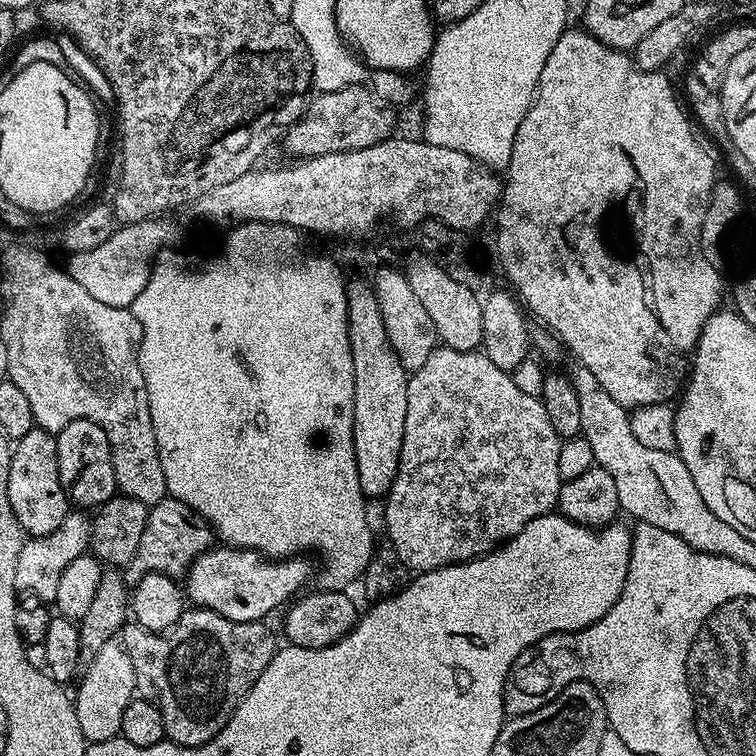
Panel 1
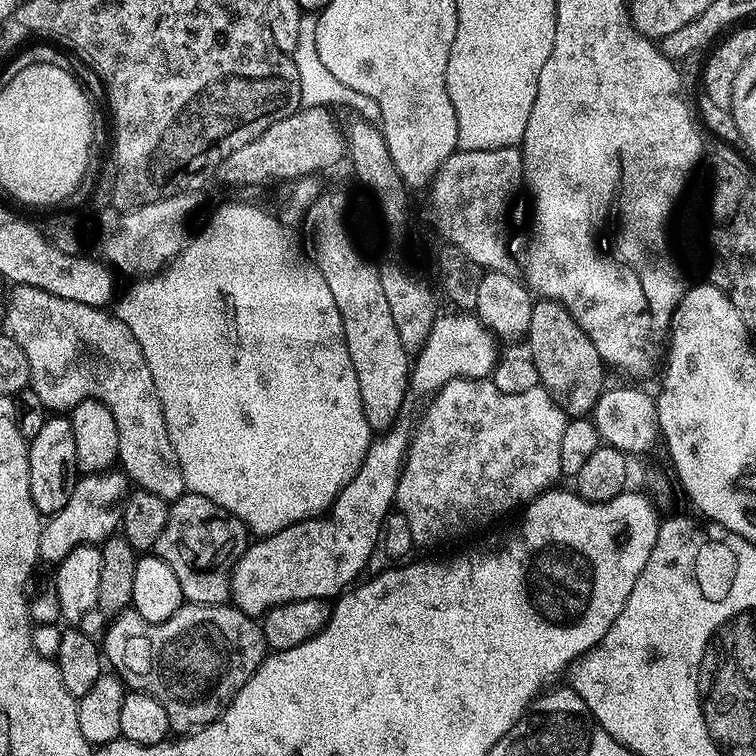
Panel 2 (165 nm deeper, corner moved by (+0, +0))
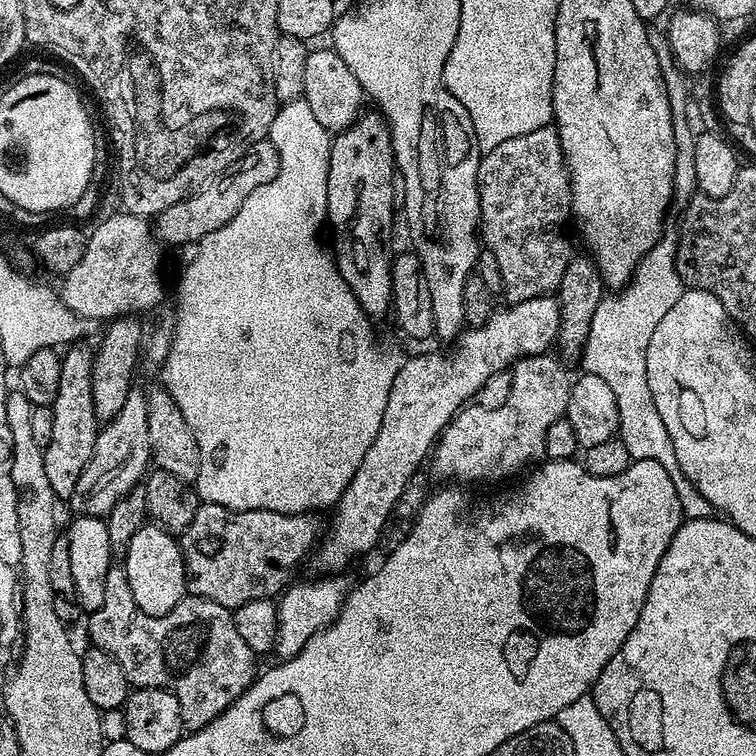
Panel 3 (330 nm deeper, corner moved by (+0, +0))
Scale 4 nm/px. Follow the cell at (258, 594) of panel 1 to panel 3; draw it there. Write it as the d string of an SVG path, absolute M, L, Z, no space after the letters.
M545 294L526 298L517 304L508 304L504 309L493 311L492 317L482 326L469 327L460 333L451 345L452 352L424 352L421 356L412 356L405 364L401 363L396 370L396 377L390 386L390 398L386 402L386 410L382 414L382 426L378 426L378 438L370 442L370 450L366 450L366 458L362 458L362 466L358 466L358 474L350 478L350 486L334 505L336 517L332 520L332 529L327 529L326 539L315 549L316 564L324 574L340 574L351 560L364 556L377 543L381 543L384 527L398 502L402 498L402 490L413 483L420 463L429 459L447 426L461 408L475 397L476 391L490 378L490 374L498 374L511 369L516 361L526 356L542 356L549 351L548 347L556 344L556 335L560 329L560 303L555 295Z

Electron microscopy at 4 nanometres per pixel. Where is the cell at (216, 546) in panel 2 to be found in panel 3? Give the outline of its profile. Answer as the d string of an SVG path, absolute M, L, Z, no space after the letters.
M201 503L194 522L178 536L188 579L187 591L229 610L251 600L279 597L293 579L296 564L302 563L304 555L308 551L309 555L321 539L322 528L320 532L320 520L316 516L319 515L312 512L287 516L265 508L235 512L226 506Z

